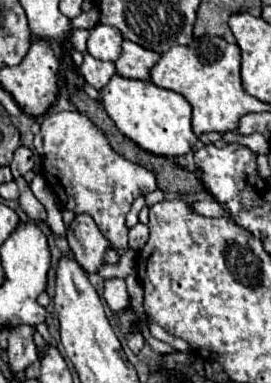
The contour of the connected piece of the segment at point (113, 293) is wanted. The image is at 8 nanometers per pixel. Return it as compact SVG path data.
M125 278L103 280L103 298L113 312L121 312L121 308L127 308L127 296L129 294L125 288Z

